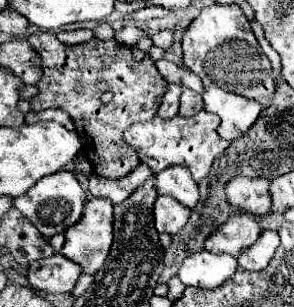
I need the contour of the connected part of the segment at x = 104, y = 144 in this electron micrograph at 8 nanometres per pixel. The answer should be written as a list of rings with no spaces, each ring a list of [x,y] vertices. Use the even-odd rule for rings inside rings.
[[[39,31],[39,33],[29,35],[27,41],[39,53],[41,69],[43,69],[43,75],[37,83],[39,93],[31,99],[31,109],[33,111],[43,111],[43,109],[49,109],[49,107],[61,107],[63,111],[67,111],[71,115],[79,137],[85,139],[83,141],[83,151],[85,151],[85,157],[93,165],[93,173],[97,173],[101,177],[107,177],[107,179],[119,179],[119,177],[125,177],[127,173],[131,173],[139,165],[139,157],[137,157],[134,148],[123,140],[123,131],[127,127],[131,127],[133,123],[149,121],[151,117],[155,117],[155,113],[157,113],[155,99],[163,95],[165,85],[167,85],[159,77],[159,73],[155,69],[155,61],[145,57],[141,63],[137,63],[133,59],[131,47],[125,47],[125,45],[113,41],[113,39],[111,39],[111,45],[105,43],[105,41],[99,41],[99,39],[91,39],[87,43],[71,47],[71,45],[59,43],[55,33]],[[99,85],[101,85],[103,93],[105,91],[113,93],[113,99],[111,99],[109,105],[103,105],[99,101]]]

